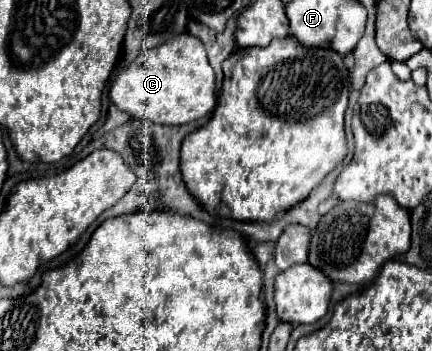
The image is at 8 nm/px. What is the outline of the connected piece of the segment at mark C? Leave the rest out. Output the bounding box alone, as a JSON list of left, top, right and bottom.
[110,34,216,126]

